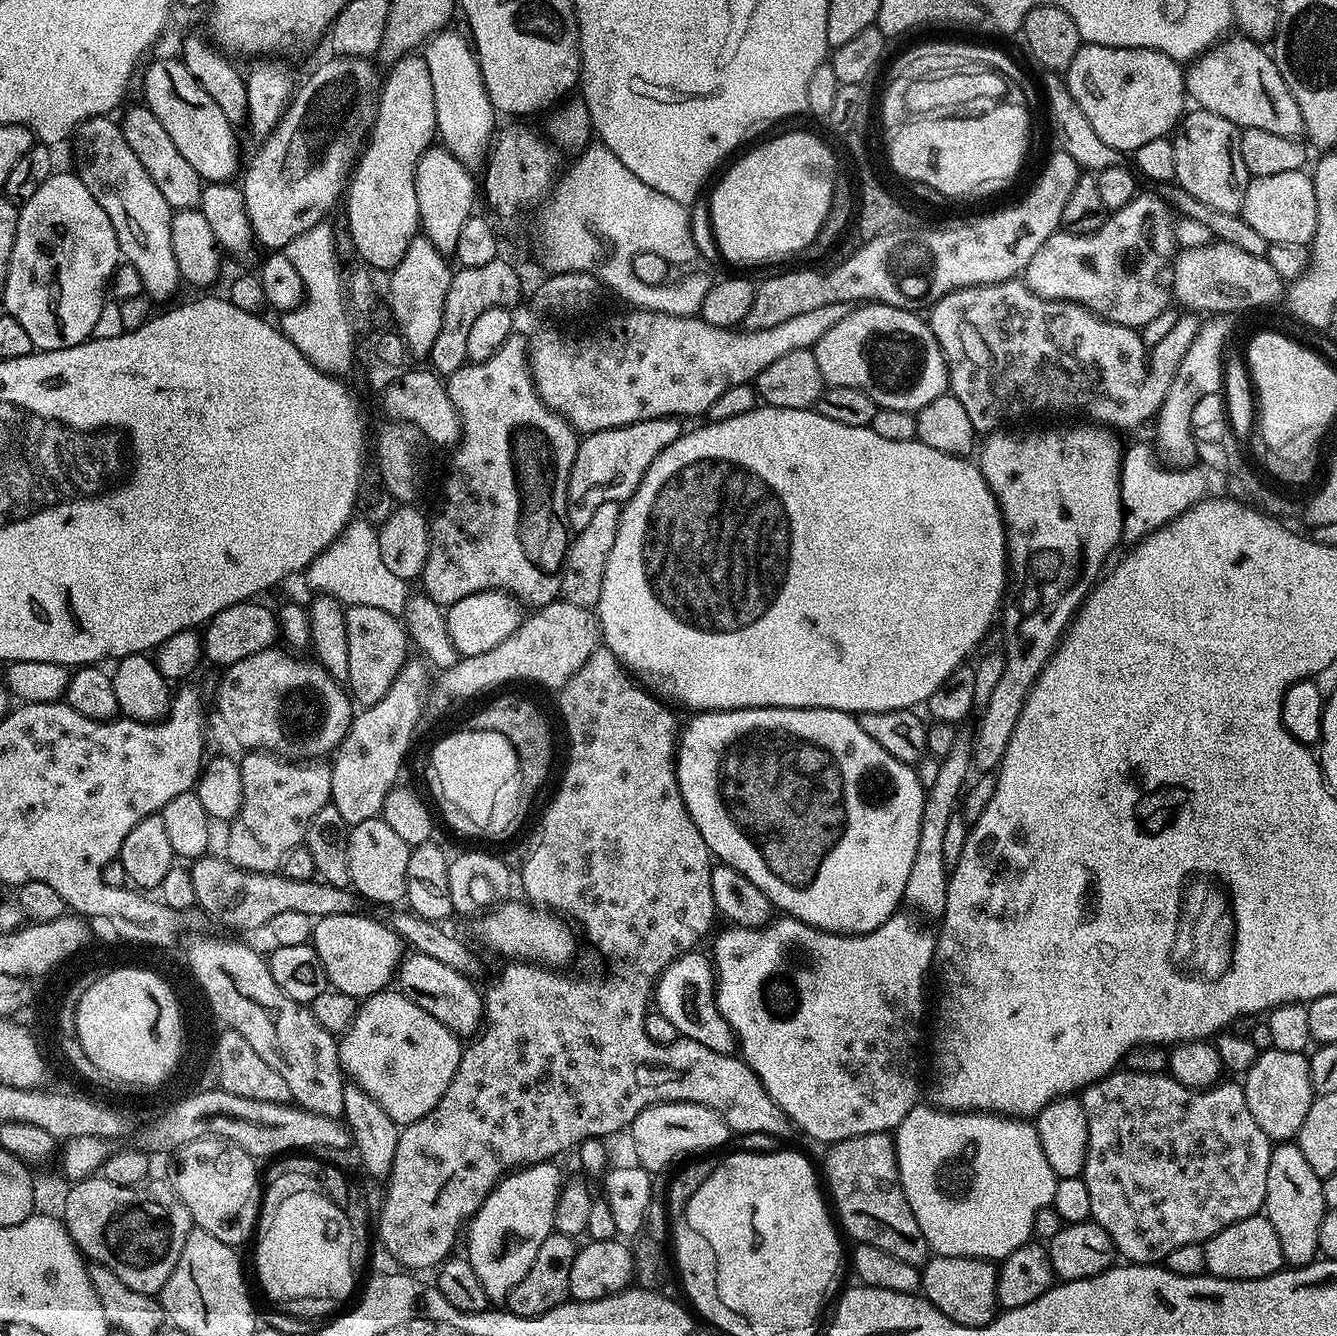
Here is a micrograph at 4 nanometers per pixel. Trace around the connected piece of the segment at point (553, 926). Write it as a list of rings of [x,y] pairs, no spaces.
[[[509,899],[483,913],[475,921],[477,922],[477,938],[486,947],[493,948],[494,951],[508,956],[504,958],[511,958],[516,962],[531,962],[553,970],[560,970],[568,966],[564,964],[570,963],[576,956],[577,933],[573,925],[565,922],[557,913],[547,908],[541,908],[523,899],[520,900]]]

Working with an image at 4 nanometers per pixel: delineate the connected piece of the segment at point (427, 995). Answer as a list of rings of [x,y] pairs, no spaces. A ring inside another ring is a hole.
[[[415,951],[403,957],[398,969],[399,991],[403,992],[406,998],[410,998],[414,1006],[422,1006],[426,1014],[438,1018],[442,1026],[446,1026],[461,1038],[475,1037],[484,1018],[484,998],[481,989],[476,989],[472,983],[469,977],[458,970],[452,970],[437,959]]]

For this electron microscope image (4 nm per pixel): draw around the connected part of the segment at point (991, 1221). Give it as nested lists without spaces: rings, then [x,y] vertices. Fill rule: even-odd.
[[[924,1102],[917,1103],[894,1130],[898,1174],[900,1185],[906,1194],[906,1202],[914,1218],[918,1218],[918,1226],[926,1238],[929,1249],[936,1256],[972,1256],[976,1260],[1002,1262],[1007,1256],[1014,1254],[1014,1250],[1018,1250],[1033,1239],[1038,1212],[1043,1208],[1051,1208],[1054,1198],[1058,1177],[1054,1174],[1054,1170],[1050,1170],[1050,1162],[1046,1162],[1046,1154],[1042,1154],[1042,1142],[1038,1142],[1035,1123],[1024,1118],[1001,1116],[991,1112],[949,1112],[939,1106],[931,1107],[927,1108]]]

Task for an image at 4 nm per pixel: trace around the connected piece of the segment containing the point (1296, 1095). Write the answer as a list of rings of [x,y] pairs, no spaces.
[[[1273,1047],[1263,1049],[1257,1055],[1254,1066],[1243,1073],[1242,1087],[1246,1094],[1246,1106],[1250,1106],[1250,1114],[1254,1114],[1254,1122],[1262,1126],[1269,1140],[1295,1141],[1314,1099],[1309,1057],[1302,1052]]]

